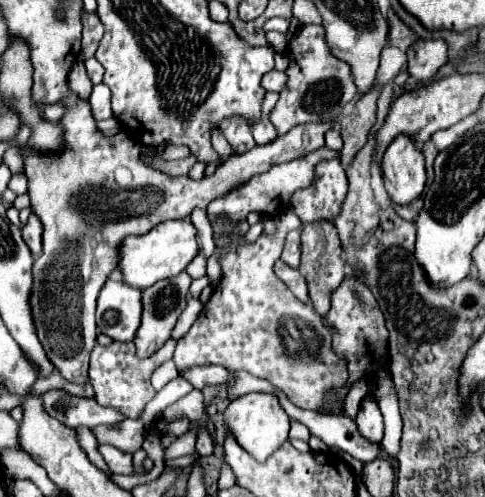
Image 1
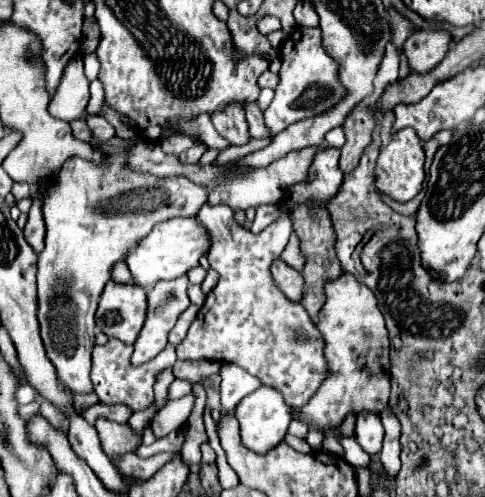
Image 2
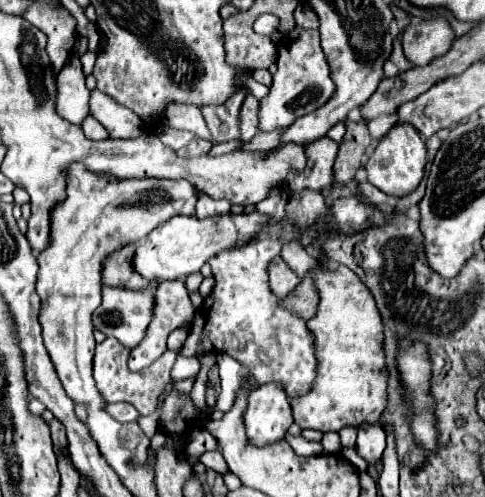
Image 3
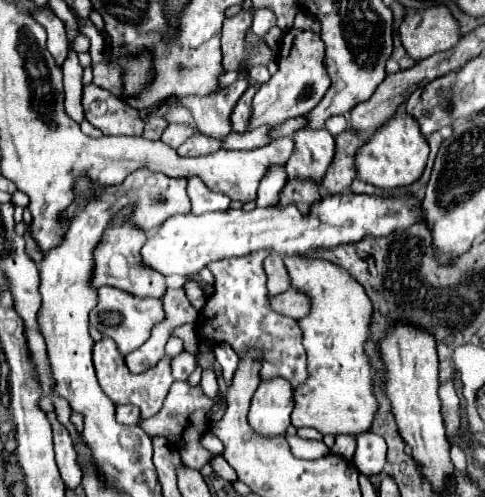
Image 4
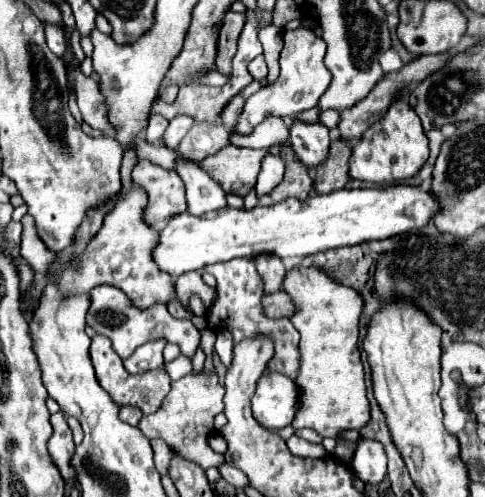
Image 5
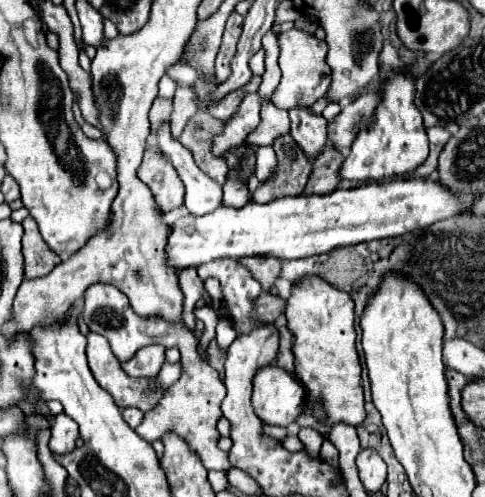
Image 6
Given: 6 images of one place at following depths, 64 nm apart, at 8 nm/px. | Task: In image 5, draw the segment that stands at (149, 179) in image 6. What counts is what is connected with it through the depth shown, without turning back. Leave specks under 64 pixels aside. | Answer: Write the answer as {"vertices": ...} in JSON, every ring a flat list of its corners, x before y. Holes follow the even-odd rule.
{"vertices":[[142,160,135,166,131,175,133,182,140,184,148,192,148,224,156,224,158,220,186,212,184,182,180,182,180,176,176,176,174,170,170,172,166,168]]}

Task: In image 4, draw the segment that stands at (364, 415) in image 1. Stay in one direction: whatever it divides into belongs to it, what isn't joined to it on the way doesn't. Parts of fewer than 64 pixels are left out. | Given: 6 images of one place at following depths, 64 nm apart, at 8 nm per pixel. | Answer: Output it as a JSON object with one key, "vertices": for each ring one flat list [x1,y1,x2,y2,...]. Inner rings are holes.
{"vertices":[[358,434,358,448,352,460,360,474,376,476,386,470,386,444,378,434]]}

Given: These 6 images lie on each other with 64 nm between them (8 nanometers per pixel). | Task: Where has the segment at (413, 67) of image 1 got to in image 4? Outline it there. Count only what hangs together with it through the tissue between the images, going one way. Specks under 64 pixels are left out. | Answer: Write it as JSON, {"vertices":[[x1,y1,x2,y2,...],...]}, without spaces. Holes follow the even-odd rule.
{"vertices":[[448,6,408,10,398,28,402,46,414,60,424,60,436,52,450,50,460,40,460,24]]}

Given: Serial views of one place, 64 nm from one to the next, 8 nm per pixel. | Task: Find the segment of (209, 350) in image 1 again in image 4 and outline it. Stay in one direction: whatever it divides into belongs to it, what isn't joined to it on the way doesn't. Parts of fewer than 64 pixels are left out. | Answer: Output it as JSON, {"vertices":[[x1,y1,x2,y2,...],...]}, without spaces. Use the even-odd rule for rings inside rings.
{"vertices":[[188,176,188,198,192,202,192,212,202,214,208,210,228,210,230,198,212,192,204,182,200,182,198,176],[270,250,252,252,240,258,226,258,208,264,214,274,214,294,208,298,206,306,198,314,198,334,204,342,228,342,238,354,242,354,248,346,258,346,264,352,262,380,280,376,286,378,292,388,298,388,306,380,306,352,302,348,302,334,296,320,276,314,268,304,266,292,266,276,262,270,264,258]]}

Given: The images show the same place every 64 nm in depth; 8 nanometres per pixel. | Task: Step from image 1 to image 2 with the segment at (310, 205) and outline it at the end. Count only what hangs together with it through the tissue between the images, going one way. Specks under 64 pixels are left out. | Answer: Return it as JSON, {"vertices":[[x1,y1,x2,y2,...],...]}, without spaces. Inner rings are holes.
{"vertices":[[324,146,320,152,316,152,308,168,308,178,290,188,288,196,292,206,304,204,306,200,324,206,340,190,344,174,338,168,338,158,340,158,338,148]]}

